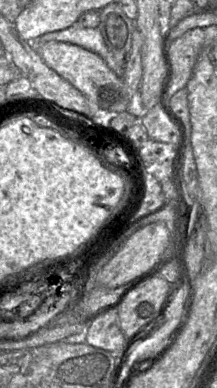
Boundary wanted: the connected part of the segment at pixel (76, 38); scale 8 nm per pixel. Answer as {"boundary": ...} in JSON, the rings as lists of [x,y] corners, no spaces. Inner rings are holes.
{"boundary":[[[76,21],[72,26],[60,31],[46,33],[32,43],[46,43],[49,41],[71,43],[96,53],[123,81],[124,66],[118,64],[112,53],[108,50],[98,28],[84,28]]]}

